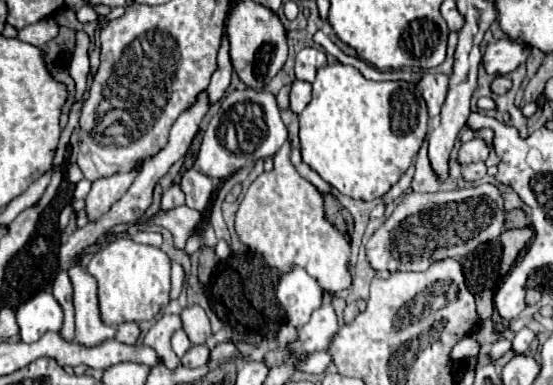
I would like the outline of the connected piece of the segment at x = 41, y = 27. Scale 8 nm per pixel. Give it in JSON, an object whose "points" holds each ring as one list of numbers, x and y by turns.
{"points":[[47,17,47,19,43,19,43,21,37,21,37,23,27,25,25,29,21,29,19,35,17,35,17,39,19,39,19,41,25,41,25,43,29,43,29,45,41,47,41,45,45,45,47,41,51,41,57,33,59,33,57,23,55,23,51,17]]}

